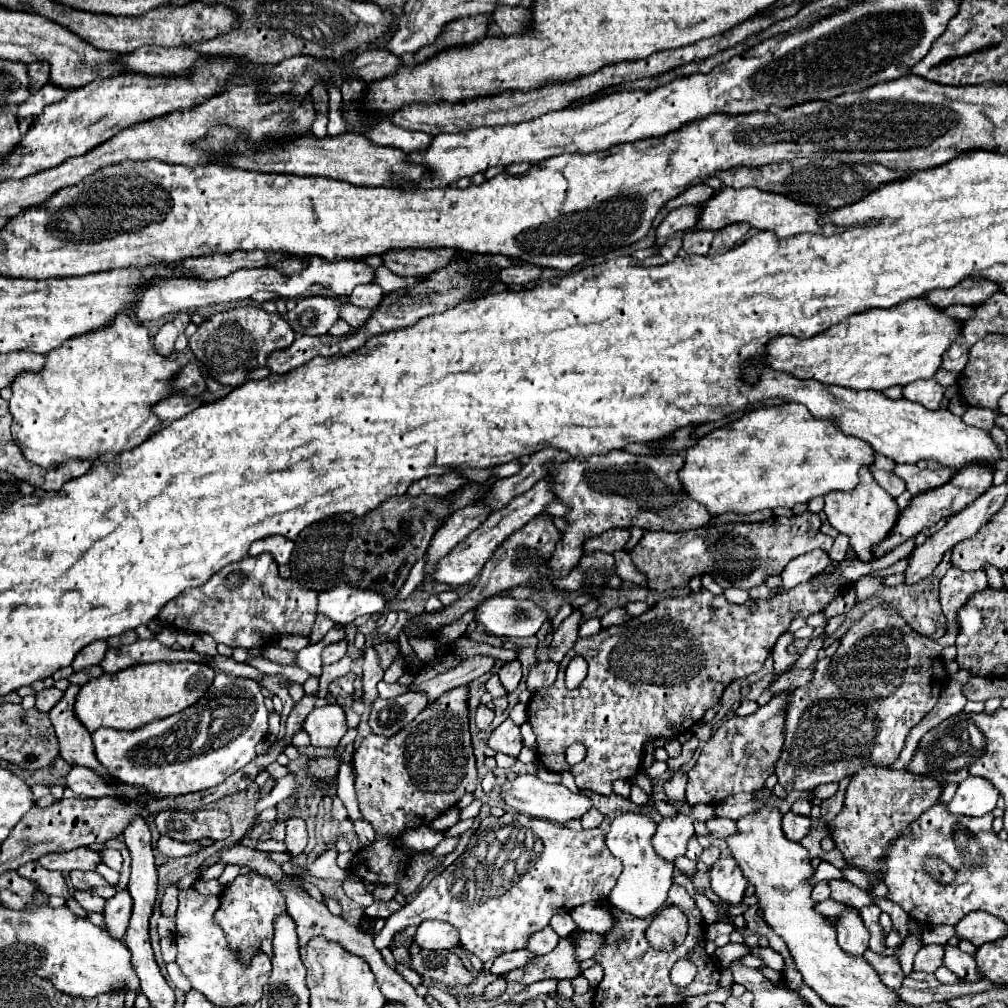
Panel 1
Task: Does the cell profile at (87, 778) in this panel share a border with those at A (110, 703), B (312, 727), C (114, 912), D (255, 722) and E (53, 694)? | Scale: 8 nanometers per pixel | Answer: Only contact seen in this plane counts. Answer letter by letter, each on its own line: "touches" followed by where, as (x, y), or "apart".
A: apart
B: apart
C: apart
D: touches (127, 783)
E: apart

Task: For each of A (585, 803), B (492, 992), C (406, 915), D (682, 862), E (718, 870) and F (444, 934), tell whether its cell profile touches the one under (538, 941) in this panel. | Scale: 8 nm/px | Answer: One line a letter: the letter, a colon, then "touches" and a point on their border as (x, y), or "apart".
A: apart
B: apart
C: touches (535, 933)
D: apart
E: apart
F: apart

